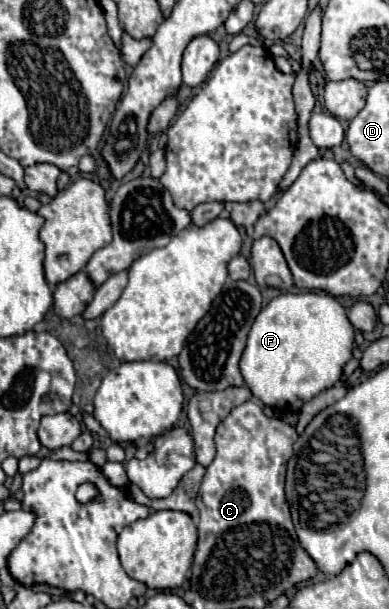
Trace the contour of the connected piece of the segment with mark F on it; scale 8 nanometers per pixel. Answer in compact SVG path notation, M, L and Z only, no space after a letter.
M288 292L270 300L256 316L240 360L240 370L246 386L258 400L272 408L288 408L296 412L304 402L312 400L322 390L332 388L340 380L342 366L352 358L352 348L354 326L348 322L344 306L334 296L320 296L316 292Z

